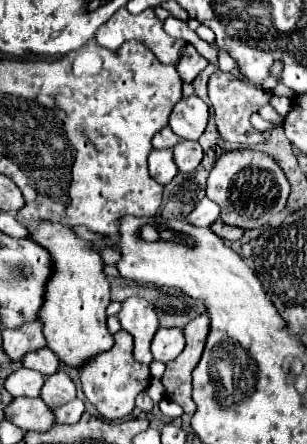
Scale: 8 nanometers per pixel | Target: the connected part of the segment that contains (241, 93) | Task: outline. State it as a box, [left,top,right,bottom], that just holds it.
[209,70,271,146]

